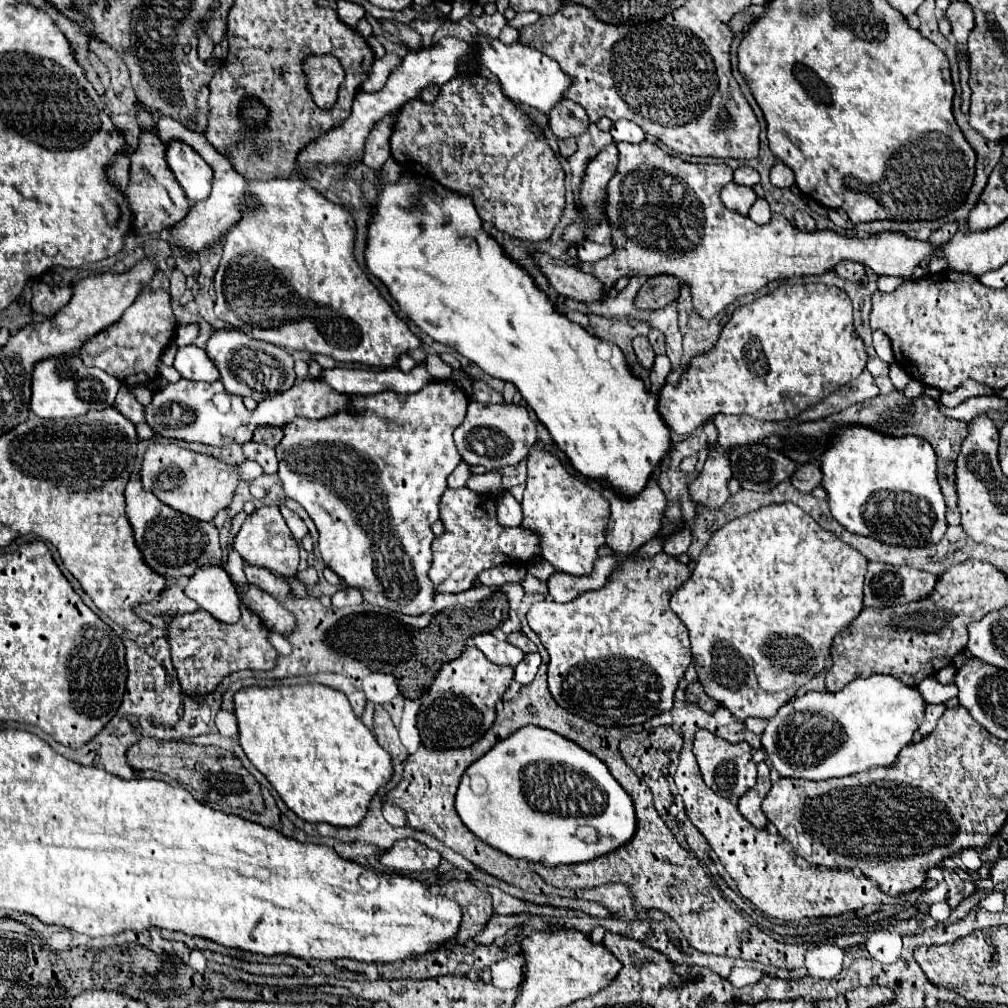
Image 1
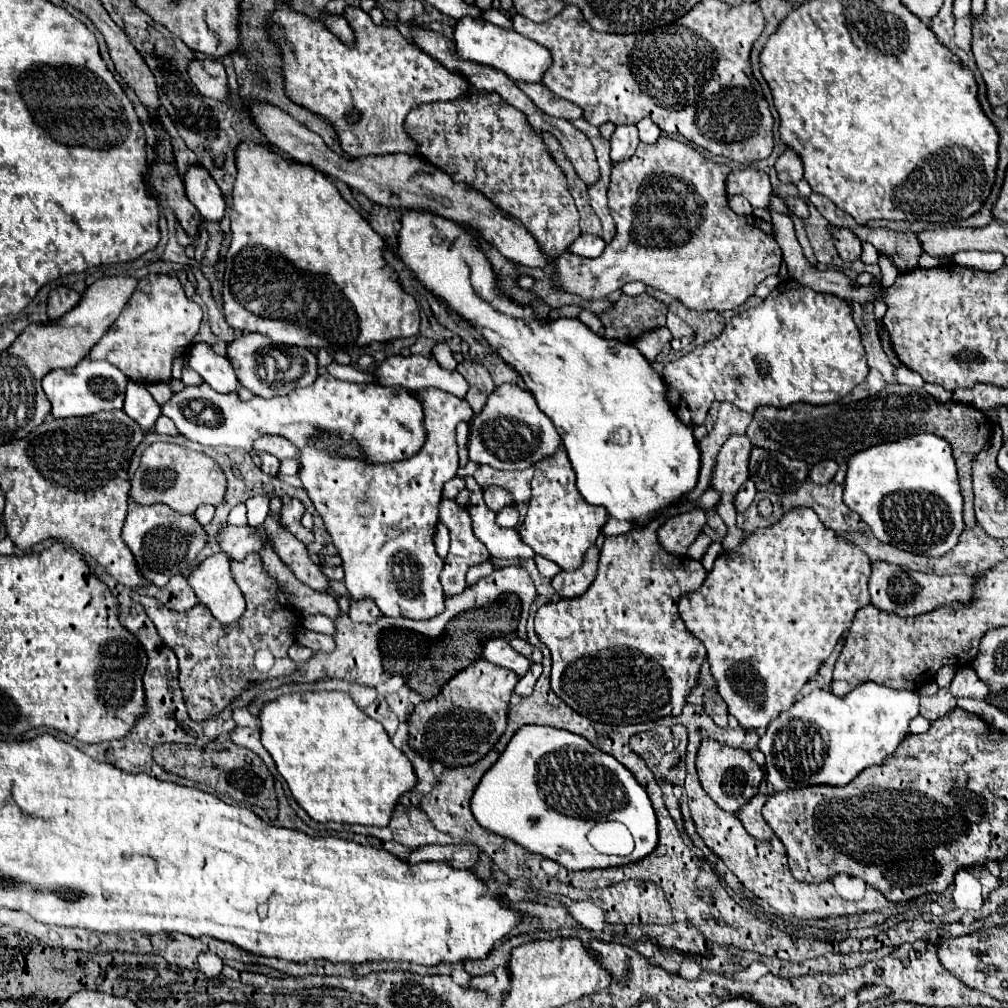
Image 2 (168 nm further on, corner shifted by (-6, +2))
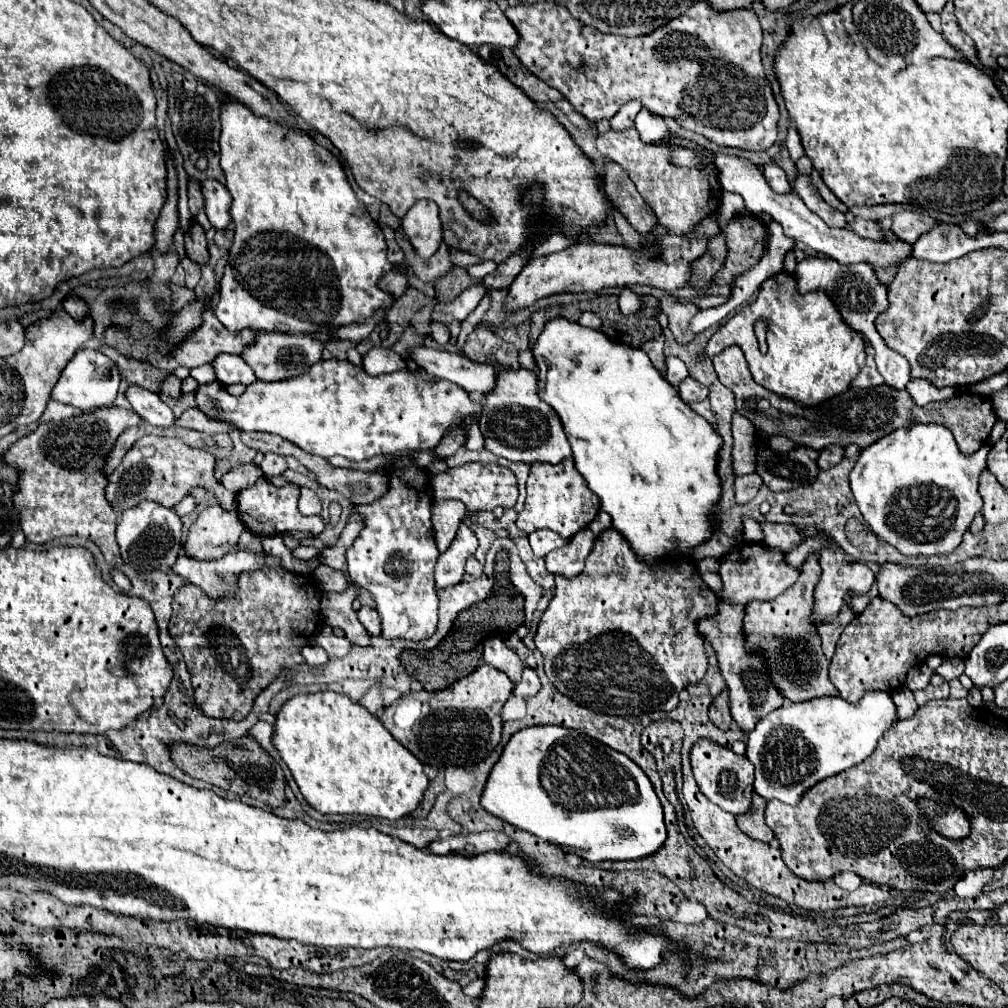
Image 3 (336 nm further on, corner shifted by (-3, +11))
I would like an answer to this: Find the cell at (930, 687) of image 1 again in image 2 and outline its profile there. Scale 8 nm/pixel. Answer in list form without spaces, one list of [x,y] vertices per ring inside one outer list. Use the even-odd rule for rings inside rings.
[[[972,667],[966,669],[958,669],[950,691],[954,697],[970,697],[970,699],[984,699],[986,693],[990,693],[986,689],[986,685],[982,681],[978,681],[978,675],[974,673]]]

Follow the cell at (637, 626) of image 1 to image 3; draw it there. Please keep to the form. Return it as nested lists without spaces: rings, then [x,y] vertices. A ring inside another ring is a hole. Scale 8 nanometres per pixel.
[[[607,528],[597,540],[595,540],[595,548],[593,552],[587,556],[585,560],[585,568],[579,576],[575,578],[563,578],[563,576],[555,576],[557,588],[555,588],[555,596],[549,602],[547,610],[543,612],[539,624],[537,624],[537,634],[535,634],[535,644],[539,648],[539,652],[545,658],[545,674],[551,680],[551,684],[565,696],[569,696],[573,702],[593,710],[593,712],[601,712],[601,714],[613,714],[613,716],[641,716],[641,714],[651,714],[657,710],[663,712],[671,712],[677,708],[679,704],[679,692],[683,688],[687,688],[689,684],[697,684],[705,672],[707,672],[707,656],[703,652],[703,638],[697,636],[695,632],[695,622],[699,618],[705,616],[713,616],[717,612],[717,596],[713,592],[711,598],[711,588],[701,580],[699,570],[697,570],[697,562],[685,554],[671,554],[661,558],[655,564],[647,564],[645,560],[641,560],[633,548],[629,546],[629,542],[623,538],[621,532],[617,532],[615,528]]]

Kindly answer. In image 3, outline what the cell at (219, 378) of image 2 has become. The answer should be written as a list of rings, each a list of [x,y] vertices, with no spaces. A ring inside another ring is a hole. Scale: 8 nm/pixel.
[[[217,354],[215,360],[211,362],[211,366],[215,370],[217,380],[223,386],[229,386],[229,384],[249,386],[257,380],[255,374],[251,372],[251,368],[243,362],[243,358],[235,356],[235,354]]]

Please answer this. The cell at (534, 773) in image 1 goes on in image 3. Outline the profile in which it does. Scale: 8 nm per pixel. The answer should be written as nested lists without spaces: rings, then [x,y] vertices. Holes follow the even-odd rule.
[[[529,726],[515,732],[487,778],[481,806],[507,824],[547,840],[565,852],[575,852],[591,864],[603,860],[639,860],[657,852],[667,838],[663,808],[645,772],[625,754],[563,726]],[[611,826],[629,826],[635,832],[635,838],[621,840],[611,832]]]

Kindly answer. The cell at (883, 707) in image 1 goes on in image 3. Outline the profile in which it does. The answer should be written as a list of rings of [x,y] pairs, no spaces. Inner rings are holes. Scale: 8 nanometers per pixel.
[[[869,690],[865,696],[851,704],[839,696],[821,696],[805,702],[785,702],[781,708],[767,714],[747,738],[747,758],[755,766],[755,792],[765,800],[781,800],[785,804],[797,804],[799,796],[829,776],[835,776],[859,762],[863,762],[877,746],[877,740],[897,720],[897,706],[889,692]]]

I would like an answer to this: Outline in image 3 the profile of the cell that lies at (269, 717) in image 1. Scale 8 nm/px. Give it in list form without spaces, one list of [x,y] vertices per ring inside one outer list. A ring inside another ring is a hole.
[[[305,692],[291,696],[275,714],[273,746],[291,770],[305,800],[321,814],[365,814],[399,820],[413,812],[427,790],[421,762],[401,746],[365,706],[339,692]]]

